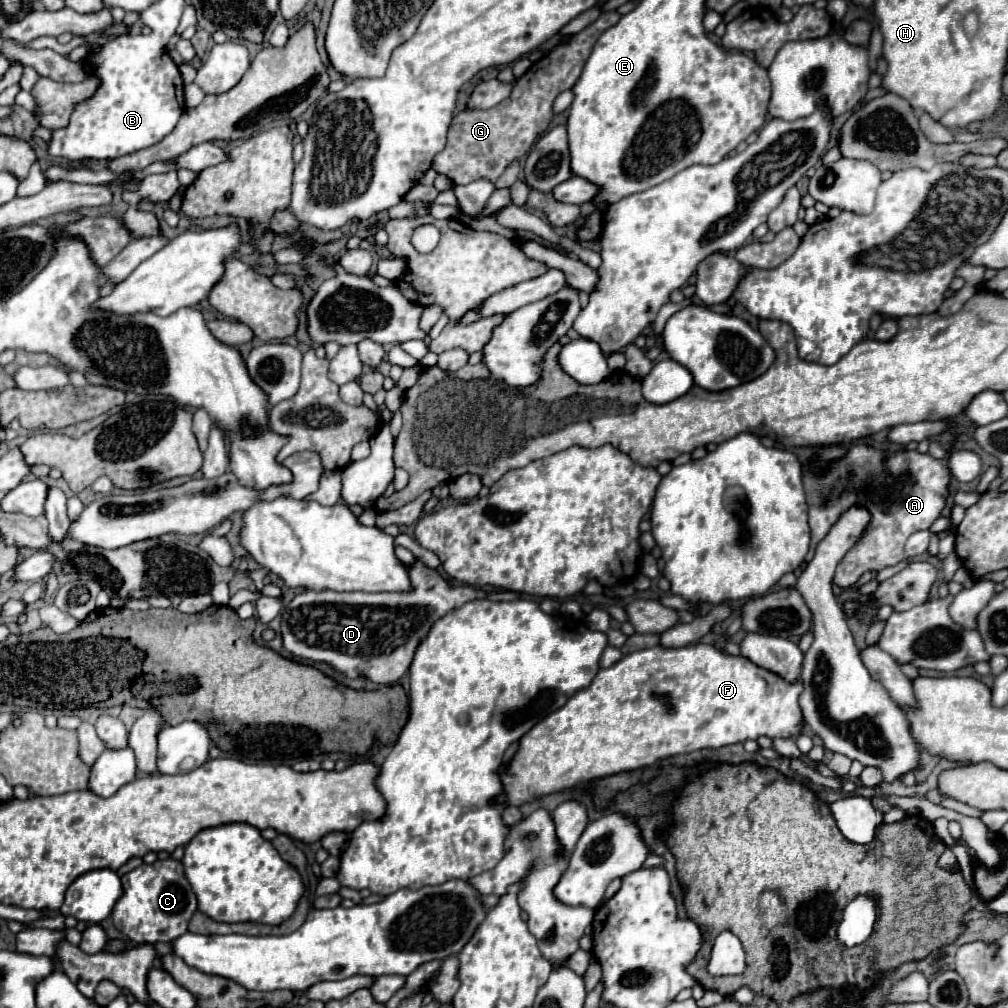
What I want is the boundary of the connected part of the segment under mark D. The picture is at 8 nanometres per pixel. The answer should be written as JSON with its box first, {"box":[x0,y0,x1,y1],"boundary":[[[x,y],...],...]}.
{"box":[280,558,516,684],"boundary":[[[420,558],[414,564],[406,566],[412,590],[408,592],[334,592],[334,590],[304,590],[292,598],[288,606],[284,606],[280,616],[280,636],[282,646],[296,658],[326,662],[336,672],[348,678],[368,678],[376,684],[392,684],[398,682],[410,668],[414,660],[414,652],[422,640],[426,640],[430,628],[436,620],[446,616],[448,612],[460,608],[462,604],[476,598],[490,600],[516,600],[514,592],[492,592],[484,594],[472,586],[452,586],[436,568],[426,566]]]}

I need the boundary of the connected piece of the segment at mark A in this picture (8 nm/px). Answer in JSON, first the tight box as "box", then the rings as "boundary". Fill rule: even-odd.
{"box":[804,446,948,588],"boundary":[[[850,446],[850,454],[830,470],[830,474],[818,478],[804,478],[804,490],[810,506],[810,550],[806,554],[806,562],[812,560],[816,544],[828,534],[836,518],[852,504],[866,506],[872,512],[870,526],[864,530],[862,538],[856,546],[844,556],[844,560],[836,568],[834,584],[840,588],[852,586],[864,572],[878,572],[888,566],[896,566],[904,560],[904,544],[910,534],[918,530],[928,530],[936,518],[940,518],[946,496],[948,496],[948,456],[944,460],[934,460],[928,454],[920,454],[916,450],[890,454],[886,450],[878,450],[872,446]],[[818,498],[830,498],[826,506],[818,502]]]}

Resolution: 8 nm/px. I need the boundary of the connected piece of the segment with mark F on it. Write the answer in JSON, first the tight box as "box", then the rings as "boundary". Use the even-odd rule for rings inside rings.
{"box":[490,642,802,806],"boundary":[[[702,642],[682,648],[654,646],[636,650],[614,666],[600,668],[588,688],[578,690],[562,708],[546,716],[520,738],[512,760],[498,768],[502,792],[490,804],[522,806],[590,780],[652,766],[658,760],[674,754],[686,754],[702,748],[720,748],[734,742],[744,742],[748,738],[796,738],[800,734],[802,720],[798,706],[800,692],[802,682],[788,684],[776,674],[754,666],[744,656],[722,654],[714,646]],[[658,694],[670,698],[676,710],[674,714],[668,714],[664,702],[658,700]]]}

